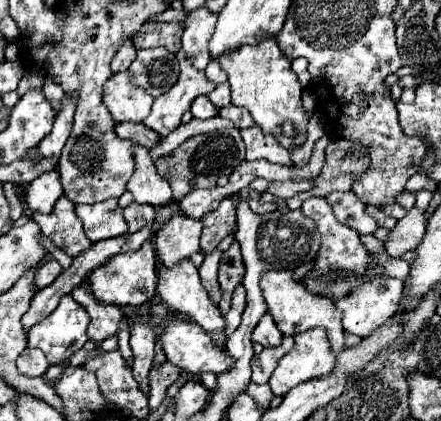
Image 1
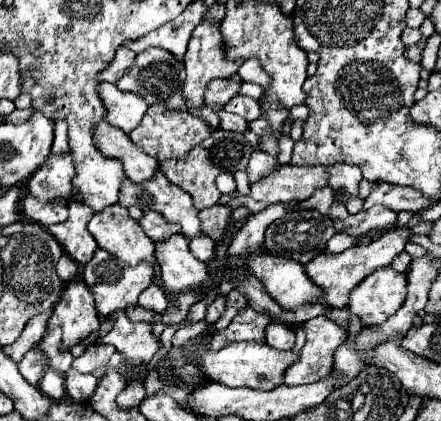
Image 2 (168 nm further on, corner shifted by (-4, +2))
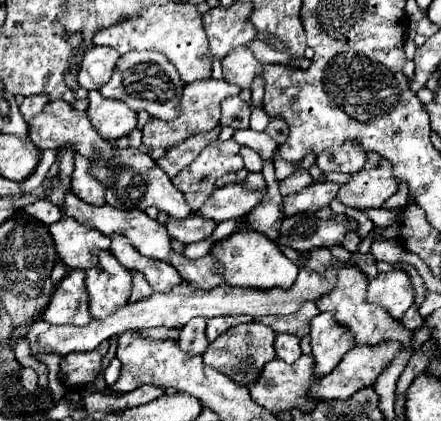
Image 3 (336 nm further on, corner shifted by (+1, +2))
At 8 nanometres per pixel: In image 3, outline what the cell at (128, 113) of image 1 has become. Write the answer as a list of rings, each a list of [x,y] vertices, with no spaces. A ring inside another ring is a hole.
[[[90,91],[88,101],[88,117],[92,121],[92,127],[106,141],[116,141],[118,137],[128,135],[136,127],[136,113],[128,109],[124,101],[104,99],[98,91]]]

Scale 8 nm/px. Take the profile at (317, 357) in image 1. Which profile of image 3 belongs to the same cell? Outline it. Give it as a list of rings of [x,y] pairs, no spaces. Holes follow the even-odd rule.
[[[320,313],[312,319],[312,353],[316,357],[316,375],[328,375],[340,359],[354,347],[352,333],[332,321],[332,313]]]

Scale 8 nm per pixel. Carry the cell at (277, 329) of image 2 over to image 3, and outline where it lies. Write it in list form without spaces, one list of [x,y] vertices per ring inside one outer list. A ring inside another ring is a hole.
[[[280,333],[276,335],[276,355],[278,359],[286,361],[286,363],[292,363],[296,361],[300,355],[302,355],[302,349],[300,349],[300,339],[296,335],[286,335],[286,333]]]

